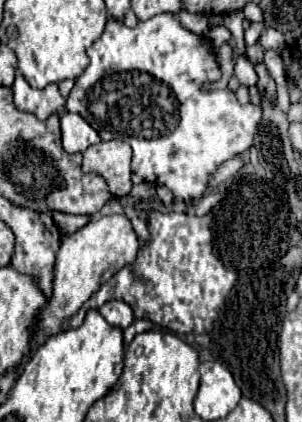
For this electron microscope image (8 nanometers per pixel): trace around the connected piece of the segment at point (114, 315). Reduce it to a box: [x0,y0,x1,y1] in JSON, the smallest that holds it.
[99,300,133,328]

